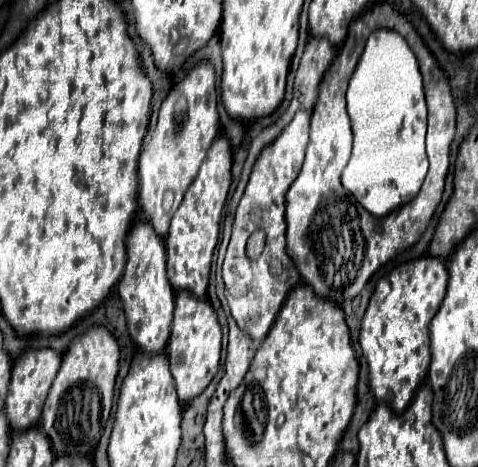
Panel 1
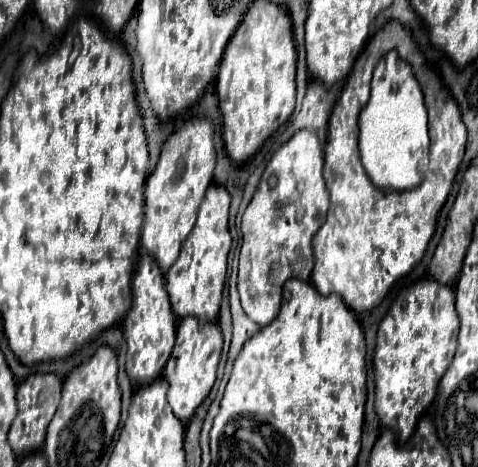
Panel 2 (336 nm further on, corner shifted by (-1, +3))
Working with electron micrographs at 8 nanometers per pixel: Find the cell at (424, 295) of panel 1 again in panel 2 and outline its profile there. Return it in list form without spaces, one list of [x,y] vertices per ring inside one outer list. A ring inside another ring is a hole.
[[[421,279],[409,289],[401,291],[395,301],[391,303],[387,315],[379,323],[377,331],[377,345],[375,345],[375,355],[373,355],[373,365],[375,365],[375,411],[385,427],[389,427],[399,443],[405,443],[409,435],[413,435],[417,419],[421,413],[431,405],[437,383],[441,375],[447,371],[455,347],[457,347],[457,331],[459,331],[459,319],[457,311],[453,307],[453,287],[451,285],[441,285],[435,279]]]

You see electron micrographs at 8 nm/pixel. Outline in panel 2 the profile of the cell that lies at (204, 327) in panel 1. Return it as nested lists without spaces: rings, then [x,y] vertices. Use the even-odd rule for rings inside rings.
[[[195,315],[179,319],[177,343],[165,365],[165,379],[169,383],[169,397],[167,397],[169,405],[183,423],[187,423],[191,419],[195,409],[209,395],[209,391],[215,383],[221,349],[223,349],[223,335],[215,321],[209,321],[205,317],[195,317]]]

